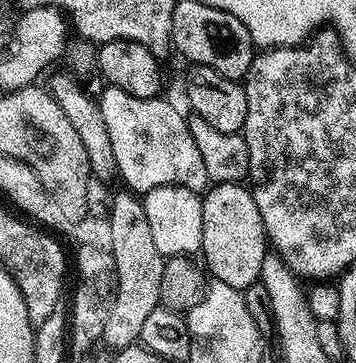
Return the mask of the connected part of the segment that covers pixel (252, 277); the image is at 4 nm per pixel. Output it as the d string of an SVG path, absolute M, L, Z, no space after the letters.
M217 182L209 185L202 198L202 244L200 245L200 254L208 261L207 273L209 275L212 273L211 277L215 281L243 292L250 284L258 281L262 260L269 250L270 241L262 224L262 212L258 212L258 204L254 204L251 189L239 182Z

